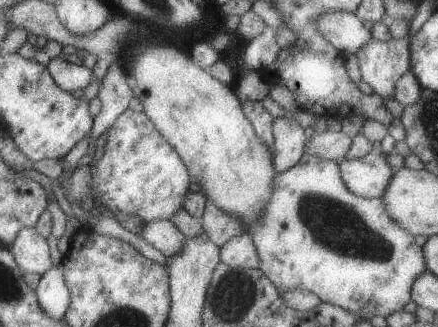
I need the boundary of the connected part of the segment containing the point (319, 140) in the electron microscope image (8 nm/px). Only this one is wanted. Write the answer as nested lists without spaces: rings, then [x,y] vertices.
[[[323,131],[322,133],[313,133],[306,141],[304,152],[325,160],[339,161],[349,150],[352,139],[345,133]]]

